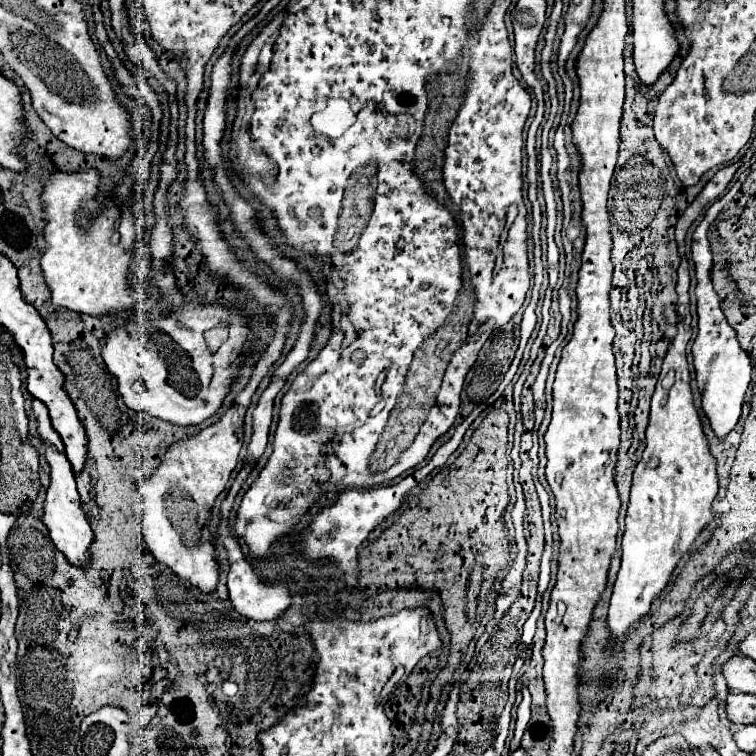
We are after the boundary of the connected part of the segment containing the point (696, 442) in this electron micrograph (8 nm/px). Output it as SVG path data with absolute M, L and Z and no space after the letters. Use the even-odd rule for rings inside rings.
M687 259L681 261L679 267L679 325L677 337L673 339L665 359L657 389L651 401L651 417L647 427L647 447L643 451L643 459L635 467L631 501L625 519L623 533L623 557L621 569L617 573L617 581L611 595L609 607L609 629L611 635L623 635L627 629L649 613L655 597L665 589L669 577L677 565L677 561L689 551L695 537L703 531L703 527L713 519L711 503L717 495L717 473L715 473L715 457L709 451L707 437L703 433L703 423L697 413L693 393L691 393L691 375L687 363L687 343L691 339L691 315L689 315L689 267ZM667 373L675 375L671 387L663 385Z

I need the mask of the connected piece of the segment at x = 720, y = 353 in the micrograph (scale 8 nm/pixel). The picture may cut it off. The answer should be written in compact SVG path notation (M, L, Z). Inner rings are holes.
M711 205L705 213L703 221L697 225L693 233L693 245L691 245L691 257L697 271L697 315L699 315L699 333L693 343L693 365L697 373L697 387L703 397L703 411L711 421L711 427L717 437L725 437L739 421L741 407L743 407L743 395L751 381L751 357L737 341L735 329L727 323L721 307L719 297L711 285L711 247L707 241L707 229L713 223L721 209L717 205Z

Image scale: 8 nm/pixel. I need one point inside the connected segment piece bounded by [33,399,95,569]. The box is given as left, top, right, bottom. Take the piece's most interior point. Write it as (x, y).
(68, 526)

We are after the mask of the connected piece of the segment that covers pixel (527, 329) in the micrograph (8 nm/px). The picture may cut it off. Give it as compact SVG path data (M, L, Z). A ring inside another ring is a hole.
M535 287L533 301L531 301L531 305L525 309L525 313L523 313L523 321L521 321L521 347L529 341L529 335L531 335L531 331L535 329L535 323L537 323L537 317L535 317L535 305L537 305L537 299L539 299L539 295L537 295L537 287Z

